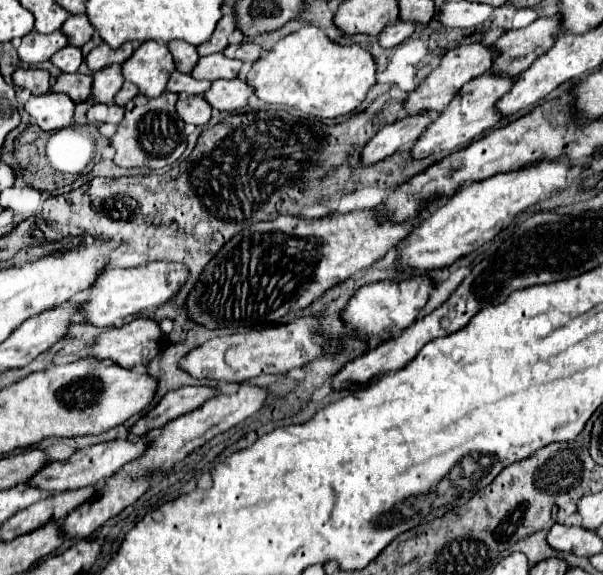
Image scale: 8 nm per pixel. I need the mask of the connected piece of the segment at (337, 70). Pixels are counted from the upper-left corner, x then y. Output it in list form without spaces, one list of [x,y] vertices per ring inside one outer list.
[[[302,26],[298,32],[278,40],[270,52],[264,52],[250,68],[246,82],[262,102],[282,104],[326,120],[344,116],[360,106],[376,82],[376,64],[370,52],[358,44],[338,46],[320,28]]]

